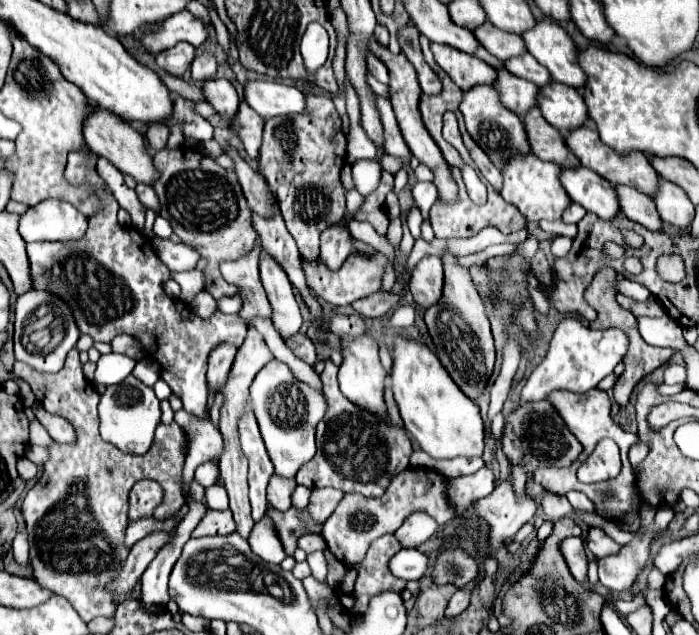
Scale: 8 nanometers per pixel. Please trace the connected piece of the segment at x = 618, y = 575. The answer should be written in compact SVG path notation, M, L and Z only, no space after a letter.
M662 507L656 513L656 523L650 528L640 528L634 534L641 535L640 539L634 539L632 543L624 545L624 551L620 555L610 555L598 559L598 573L600 583L612 591L624 591L634 585L636 575L644 569L648 557L650 557L650 536L660 530L665 530L672 521L674 511L670 507Z

